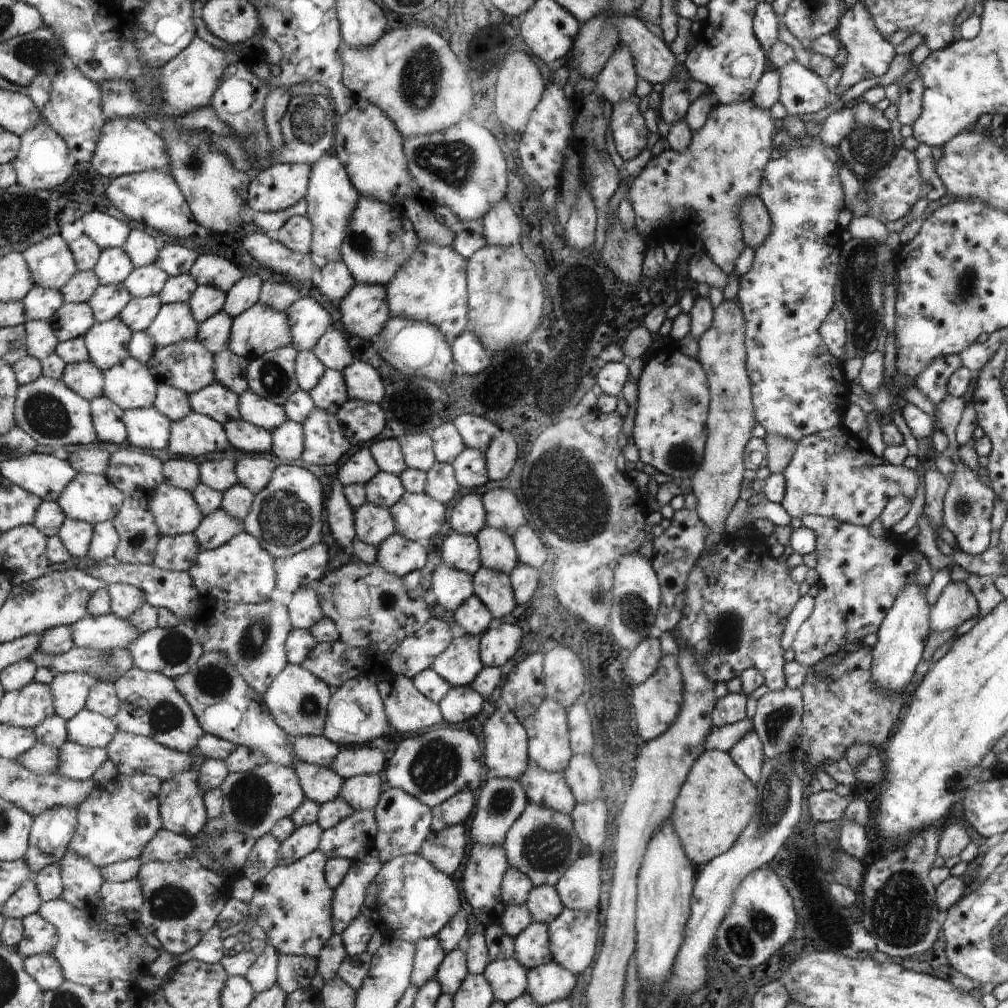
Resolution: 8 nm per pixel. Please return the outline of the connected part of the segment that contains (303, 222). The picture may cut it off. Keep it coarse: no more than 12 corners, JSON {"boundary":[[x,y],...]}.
{"boundary":[[294,215],[278,229],[278,241],[308,254],[312,221]]}

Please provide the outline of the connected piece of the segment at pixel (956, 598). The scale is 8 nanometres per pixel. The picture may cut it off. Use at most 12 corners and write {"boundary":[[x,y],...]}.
{"boundary":[[950,581],[930,615],[934,632],[979,614],[964,582]]}

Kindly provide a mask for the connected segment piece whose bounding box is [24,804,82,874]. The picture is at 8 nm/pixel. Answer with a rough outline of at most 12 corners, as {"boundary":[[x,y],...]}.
{"boundary":[[82,804],[35,819],[24,858],[34,874],[61,862],[80,826]]}

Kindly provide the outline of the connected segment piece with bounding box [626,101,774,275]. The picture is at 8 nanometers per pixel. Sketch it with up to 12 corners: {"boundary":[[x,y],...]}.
{"boundary":[[713,108],[686,152],[662,151],[626,194],[644,243],[686,220],[732,274],[772,113]]}

